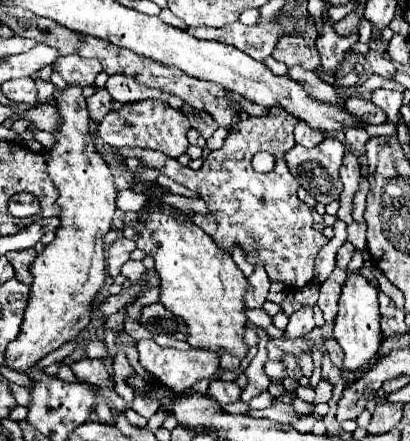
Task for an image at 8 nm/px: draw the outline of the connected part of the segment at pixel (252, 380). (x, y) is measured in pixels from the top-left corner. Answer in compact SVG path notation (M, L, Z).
M254 328L254 331L259 336L258 352L257 356L249 362L247 370L245 370L247 386L243 388L243 392L241 392L241 396L239 396L241 402L249 402L253 396L257 396L257 394L261 394L263 390L267 390L267 386L269 386L269 382L271 382L271 380L267 378L267 374L263 372L263 364L265 364L265 360L267 360L267 337L261 329Z

